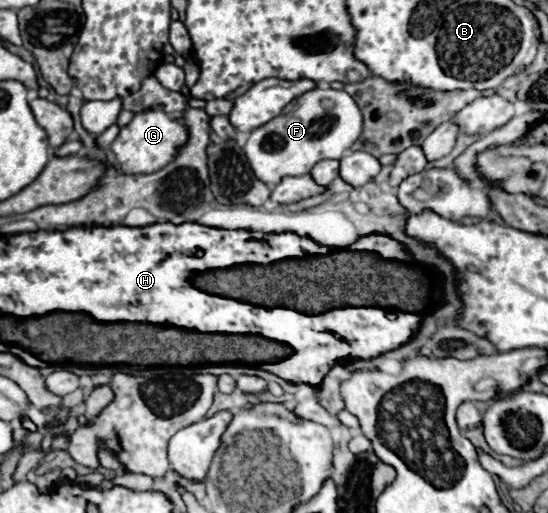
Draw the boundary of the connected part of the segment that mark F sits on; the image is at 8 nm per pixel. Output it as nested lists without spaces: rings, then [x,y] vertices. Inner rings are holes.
[[[320,88],[304,92],[300,98],[294,98],[274,120],[266,122],[264,126],[250,132],[248,142],[244,144],[246,158],[256,174],[264,184],[278,184],[282,176],[304,176],[312,170],[312,166],[320,160],[340,160],[350,146],[358,140],[362,134],[362,112],[356,106],[356,102],[344,92],[344,90],[332,90],[332,88]],[[322,100],[332,100],[334,108],[328,112],[322,108]]]

